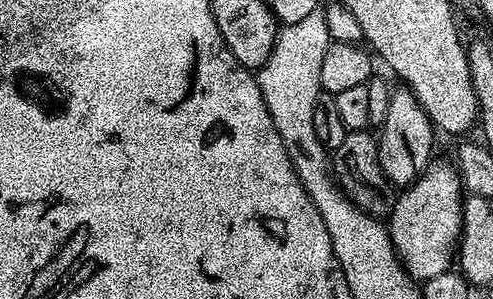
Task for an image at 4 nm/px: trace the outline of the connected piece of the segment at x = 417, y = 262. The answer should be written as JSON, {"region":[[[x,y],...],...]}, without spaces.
{"region":[[[430,164],[412,186],[396,195],[387,225],[397,259],[415,280],[439,276],[454,265],[455,251],[461,239],[461,176],[452,165]]]}

